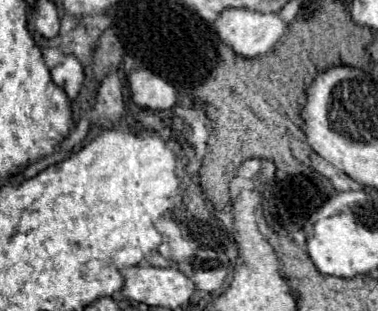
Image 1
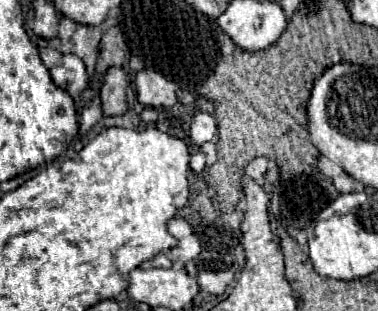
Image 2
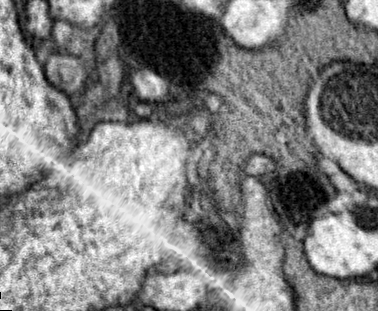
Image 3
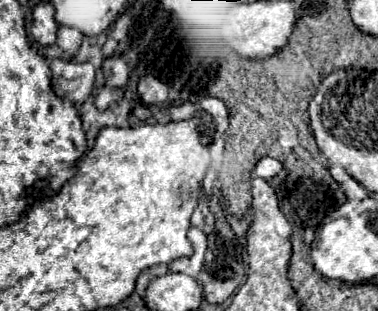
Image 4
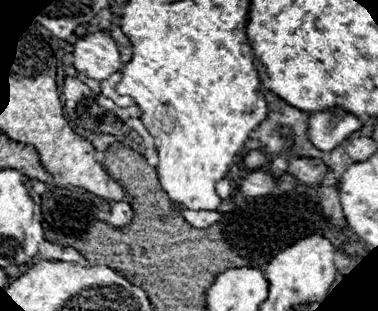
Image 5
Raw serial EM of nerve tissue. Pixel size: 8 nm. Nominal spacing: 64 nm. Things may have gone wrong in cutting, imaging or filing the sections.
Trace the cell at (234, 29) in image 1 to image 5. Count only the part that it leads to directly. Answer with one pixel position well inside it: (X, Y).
(234, 296)

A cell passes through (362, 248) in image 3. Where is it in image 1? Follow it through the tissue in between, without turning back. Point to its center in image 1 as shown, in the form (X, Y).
(351, 235)

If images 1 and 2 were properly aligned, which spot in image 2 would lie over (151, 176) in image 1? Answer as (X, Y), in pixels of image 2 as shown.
(154, 172)

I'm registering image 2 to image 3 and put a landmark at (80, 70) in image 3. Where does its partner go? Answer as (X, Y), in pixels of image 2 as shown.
(86, 74)

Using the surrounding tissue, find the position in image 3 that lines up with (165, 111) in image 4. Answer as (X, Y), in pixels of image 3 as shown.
(162, 105)

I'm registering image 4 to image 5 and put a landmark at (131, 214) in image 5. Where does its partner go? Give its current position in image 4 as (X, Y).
(265, 163)

